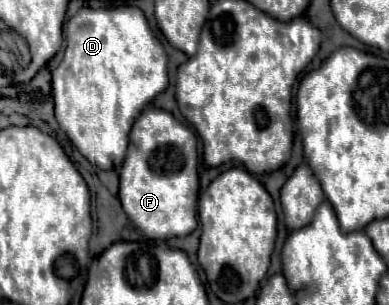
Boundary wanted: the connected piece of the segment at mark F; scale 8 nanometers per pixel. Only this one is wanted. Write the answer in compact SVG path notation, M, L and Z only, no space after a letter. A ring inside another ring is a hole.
M146 108L134 122L130 132L130 146L126 160L120 170L120 192L118 198L126 216L136 228L150 240L168 240L174 236L186 236L196 230L196 206L198 206L198 150L196 134L182 126L170 112L160 108Z

